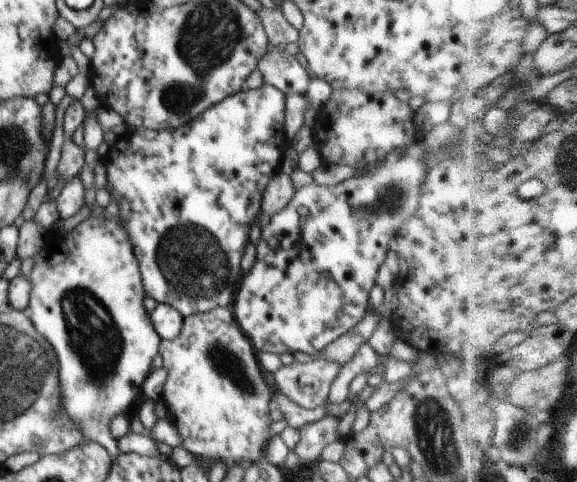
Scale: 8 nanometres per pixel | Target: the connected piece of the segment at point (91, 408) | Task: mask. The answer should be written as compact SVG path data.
M117 216L84 219L73 231L62 236L56 233L54 227L46 230L43 249L33 257L35 265L29 275L31 301L25 311L37 333L41 333L57 353L61 389L59 401L63 413L81 431L86 441L105 447L114 462L120 451L109 429L111 420L128 412L131 403L141 397L142 385L153 368L154 357L160 353L162 339L145 309L146 296L139 262L133 255L129 233Z

